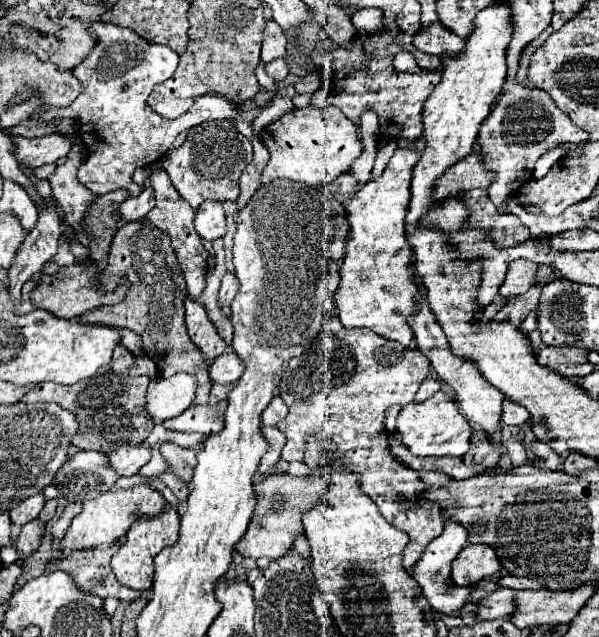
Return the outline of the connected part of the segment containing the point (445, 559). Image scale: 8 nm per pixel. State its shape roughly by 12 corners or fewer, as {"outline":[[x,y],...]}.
{"outline":[[446,520],[412,570],[434,610],[454,614],[470,590],[450,564],[468,544],[466,528]]}

